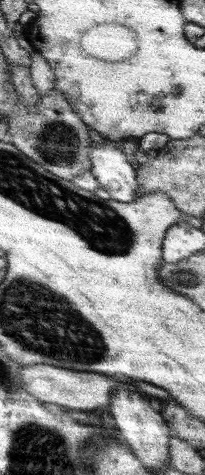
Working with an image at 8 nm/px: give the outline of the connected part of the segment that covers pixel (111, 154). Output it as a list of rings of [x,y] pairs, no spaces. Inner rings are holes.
[[[105,139],[98,145],[91,140],[90,171],[96,177],[98,186],[109,194],[110,199],[127,203],[134,200],[134,192],[139,186],[136,182],[137,170],[122,149],[121,142]]]

